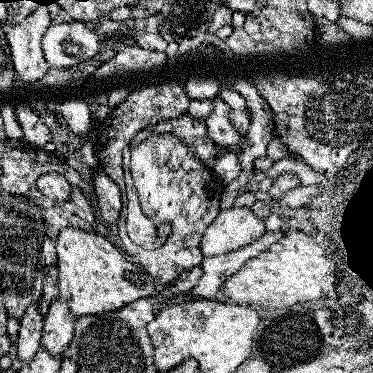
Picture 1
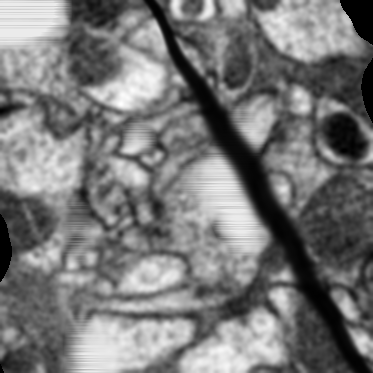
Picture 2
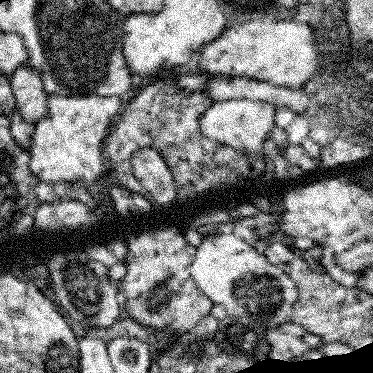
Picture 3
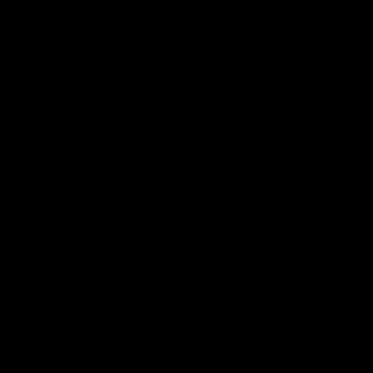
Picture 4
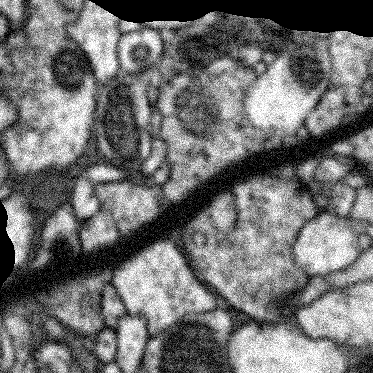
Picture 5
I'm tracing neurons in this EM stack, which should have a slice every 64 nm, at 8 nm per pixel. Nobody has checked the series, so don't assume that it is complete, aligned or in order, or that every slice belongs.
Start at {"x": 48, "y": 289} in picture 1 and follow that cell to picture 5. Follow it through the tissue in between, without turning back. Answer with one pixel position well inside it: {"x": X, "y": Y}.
{"x": 111, "y": 304}

